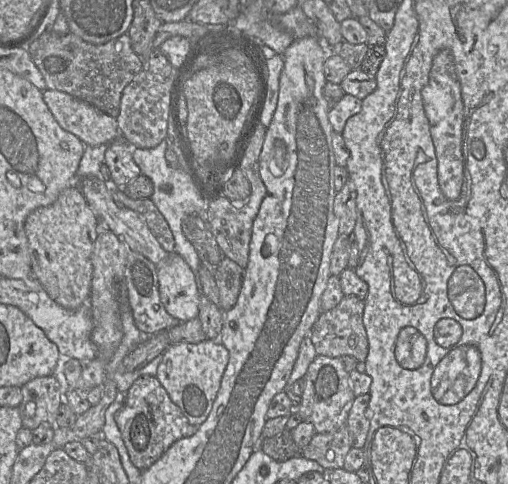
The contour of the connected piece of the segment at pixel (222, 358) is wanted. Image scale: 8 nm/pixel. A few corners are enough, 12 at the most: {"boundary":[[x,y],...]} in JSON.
{"boundary":[[218,340],[171,344],[157,379],[189,423],[208,418],[229,362]]}

